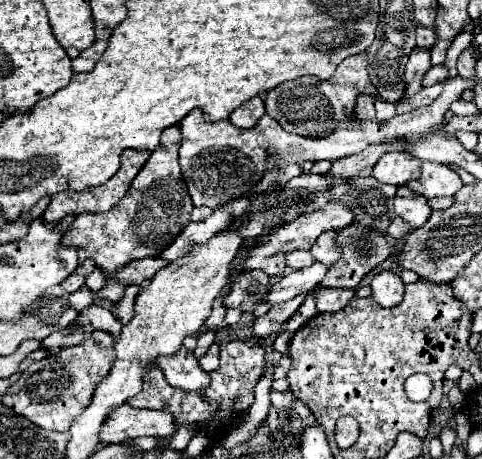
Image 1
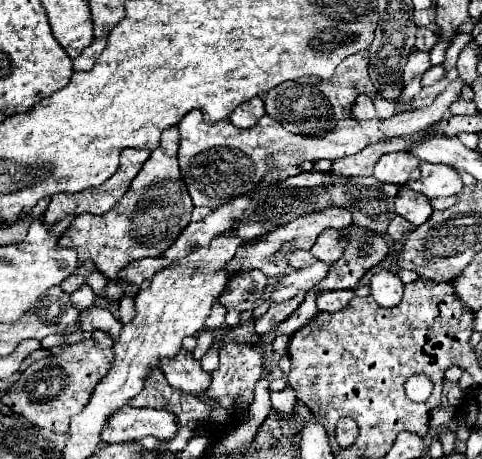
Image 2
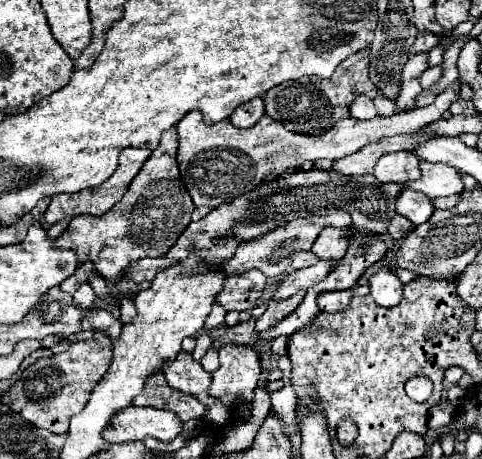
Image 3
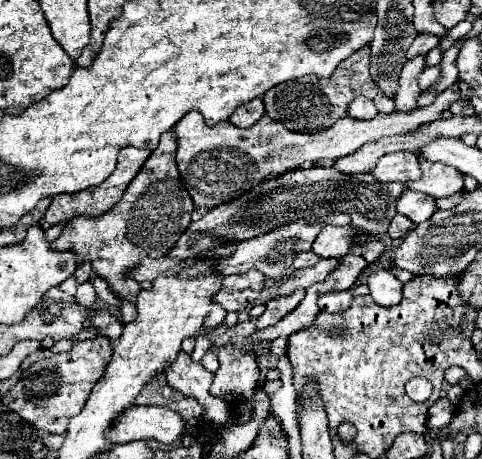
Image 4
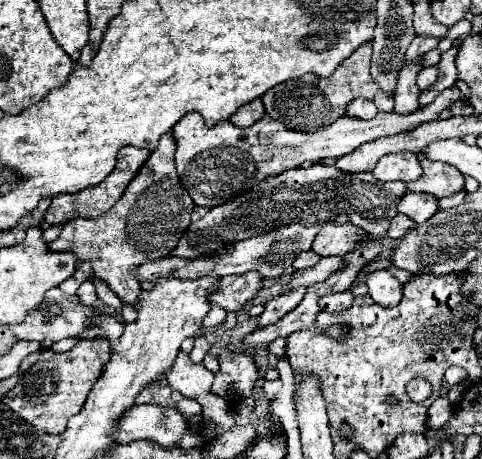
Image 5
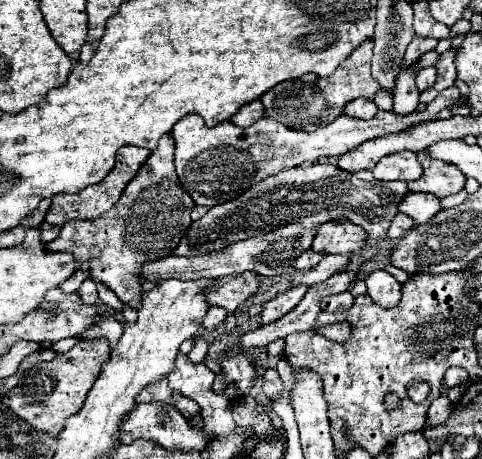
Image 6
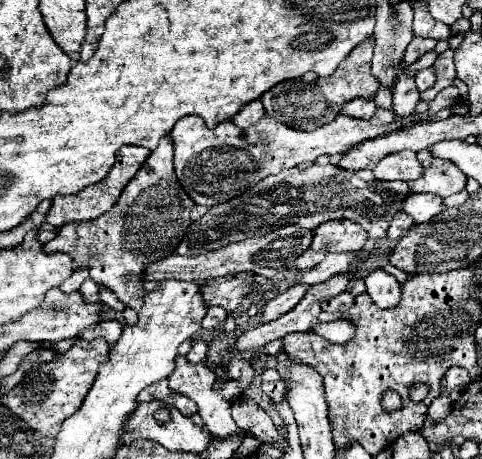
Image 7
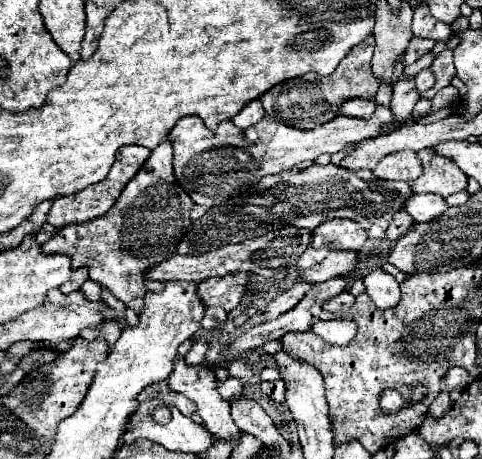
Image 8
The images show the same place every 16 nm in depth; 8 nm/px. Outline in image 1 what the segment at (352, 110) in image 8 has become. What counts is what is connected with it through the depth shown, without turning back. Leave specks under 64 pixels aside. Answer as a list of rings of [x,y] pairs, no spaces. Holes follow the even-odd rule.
[[[360,94],[354,106],[354,118],[356,120],[372,120],[376,116],[374,112],[374,98],[368,94]]]

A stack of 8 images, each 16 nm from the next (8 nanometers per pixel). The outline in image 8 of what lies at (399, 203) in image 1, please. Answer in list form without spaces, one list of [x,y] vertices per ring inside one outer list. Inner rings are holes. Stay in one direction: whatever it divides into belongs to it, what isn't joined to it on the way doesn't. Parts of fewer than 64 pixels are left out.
[[[414,194],[412,198],[406,200],[402,206],[416,222],[430,222],[432,218],[440,216],[446,212],[450,206],[442,196],[432,196],[432,194]]]

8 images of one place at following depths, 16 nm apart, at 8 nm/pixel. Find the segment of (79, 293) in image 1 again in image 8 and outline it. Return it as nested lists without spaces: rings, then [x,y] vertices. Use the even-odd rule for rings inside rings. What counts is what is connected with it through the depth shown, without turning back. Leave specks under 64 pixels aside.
[[[86,280],[80,288],[88,300],[98,300],[102,296],[102,286],[98,282],[92,282],[92,280]]]

